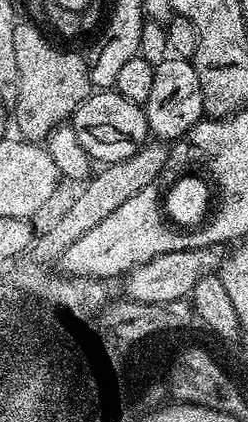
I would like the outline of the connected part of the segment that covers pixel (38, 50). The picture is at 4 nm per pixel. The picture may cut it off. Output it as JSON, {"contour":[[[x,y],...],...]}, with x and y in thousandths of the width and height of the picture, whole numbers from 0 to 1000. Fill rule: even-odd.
{"contour":[[[181,83],[165,90],[145,90],[145,104],[121,104],[121,109],[89,109],[89,230],[85,246],[105,242],[105,303],[85,313],[85,320],[101,325],[109,334],[169,336],[190,329],[222,303],[262,296],[270,287],[294,277],[298,263],[331,249],[351,232],[371,225],[371,201],[363,197],[363,152],[315,123],[262,123],[250,114],[230,114],[218,104],[198,104],[198,92]]]}

